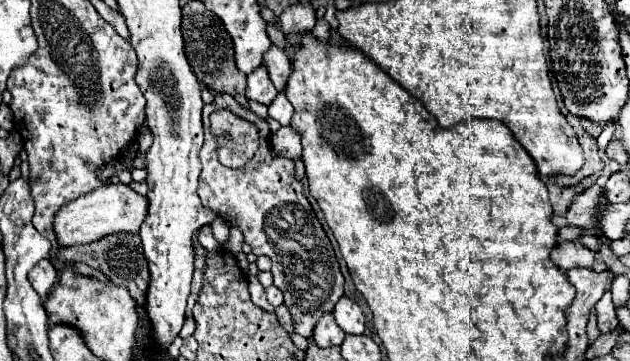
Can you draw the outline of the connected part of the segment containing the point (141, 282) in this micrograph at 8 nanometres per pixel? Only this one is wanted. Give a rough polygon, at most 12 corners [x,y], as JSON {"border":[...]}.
{"border":[[110,234],[64,248],[58,262],[84,262],[144,306],[150,272],[140,236]]}

